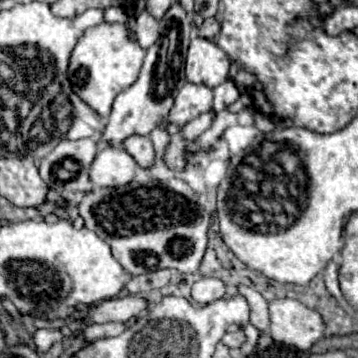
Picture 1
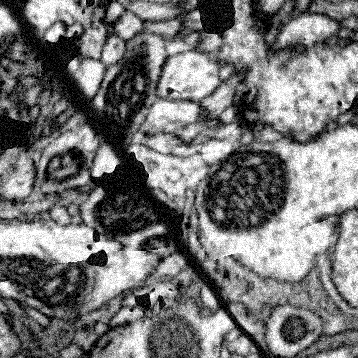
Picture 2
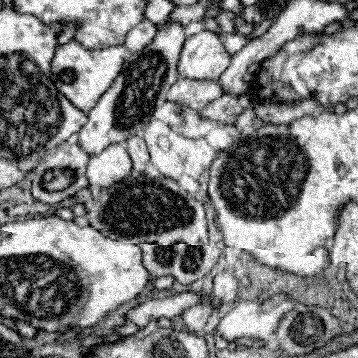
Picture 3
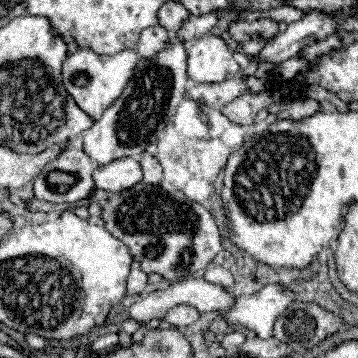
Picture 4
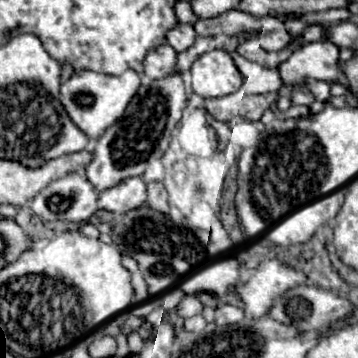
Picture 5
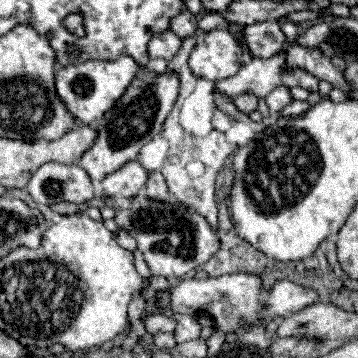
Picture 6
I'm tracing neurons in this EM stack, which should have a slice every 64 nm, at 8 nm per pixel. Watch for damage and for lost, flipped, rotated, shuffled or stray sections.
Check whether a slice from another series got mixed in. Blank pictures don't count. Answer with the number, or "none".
none

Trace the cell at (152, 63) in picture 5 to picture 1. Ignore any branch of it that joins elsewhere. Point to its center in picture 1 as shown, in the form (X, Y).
(148, 32)

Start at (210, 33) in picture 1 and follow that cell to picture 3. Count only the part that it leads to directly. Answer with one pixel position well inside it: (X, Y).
(226, 19)

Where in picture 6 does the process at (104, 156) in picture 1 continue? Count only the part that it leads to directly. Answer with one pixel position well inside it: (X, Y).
(129, 182)

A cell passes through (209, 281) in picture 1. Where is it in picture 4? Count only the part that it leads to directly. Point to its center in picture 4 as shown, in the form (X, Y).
(179, 317)

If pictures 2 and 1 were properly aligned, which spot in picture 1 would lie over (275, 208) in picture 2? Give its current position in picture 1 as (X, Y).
(304, 207)

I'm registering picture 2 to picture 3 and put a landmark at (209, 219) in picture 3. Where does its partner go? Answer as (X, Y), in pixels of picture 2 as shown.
(195, 230)

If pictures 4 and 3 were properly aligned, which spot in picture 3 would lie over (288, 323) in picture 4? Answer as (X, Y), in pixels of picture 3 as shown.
(295, 327)

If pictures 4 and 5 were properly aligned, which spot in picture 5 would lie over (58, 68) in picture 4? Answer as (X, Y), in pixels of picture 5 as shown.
(59, 84)

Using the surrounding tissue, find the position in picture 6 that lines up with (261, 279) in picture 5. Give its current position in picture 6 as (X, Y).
(266, 301)

